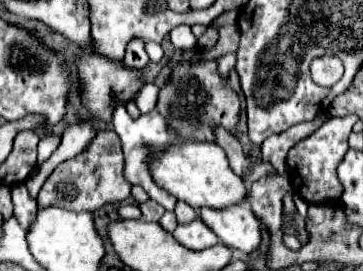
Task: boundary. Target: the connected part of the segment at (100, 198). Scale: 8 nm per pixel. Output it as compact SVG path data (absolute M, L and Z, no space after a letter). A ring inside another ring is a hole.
M111 129L97 131L91 143L73 159L61 163L45 181L39 191L37 205L45 207L59 207L67 211L99 211L103 205L121 203L131 195L131 183L123 177L123 155L121 155L121 141L117 133Z

